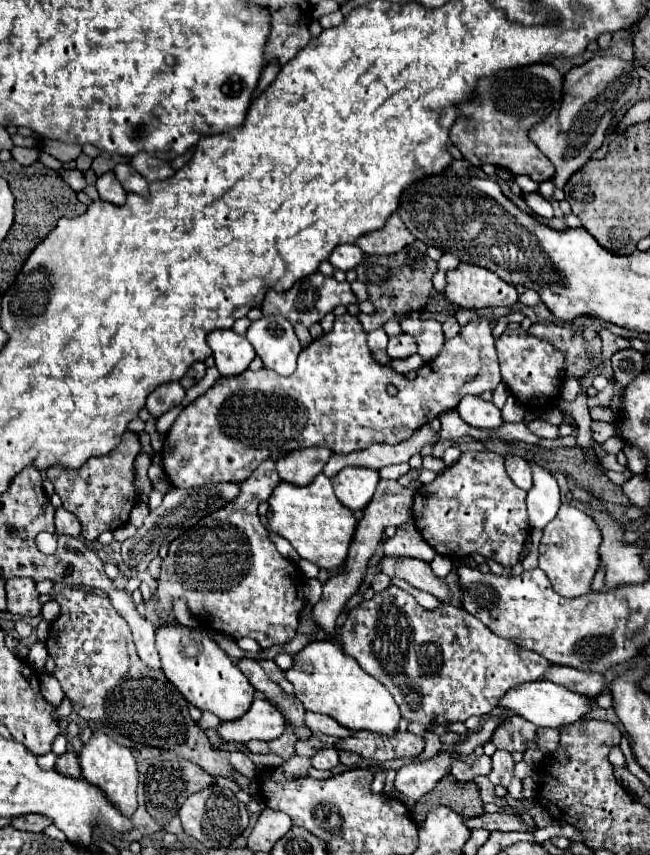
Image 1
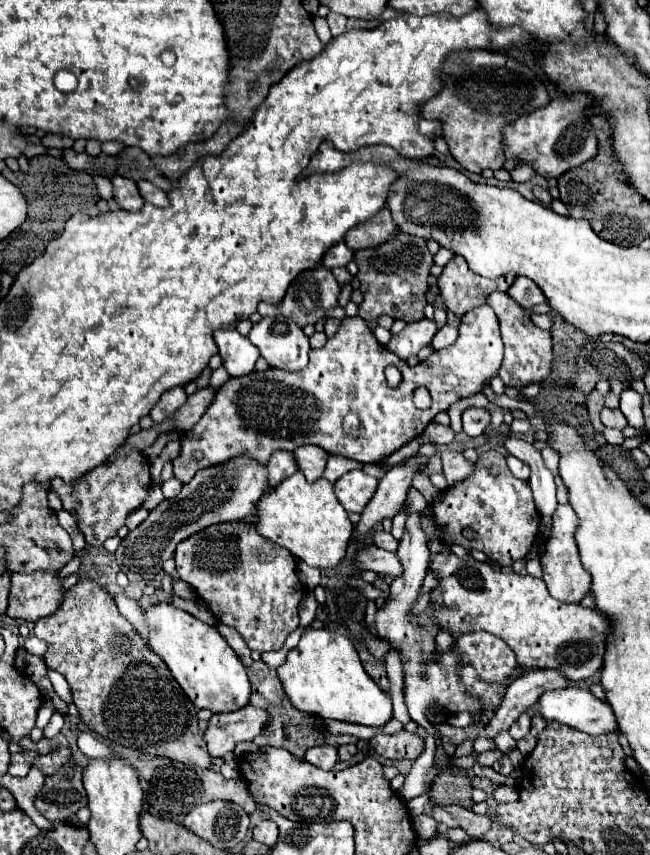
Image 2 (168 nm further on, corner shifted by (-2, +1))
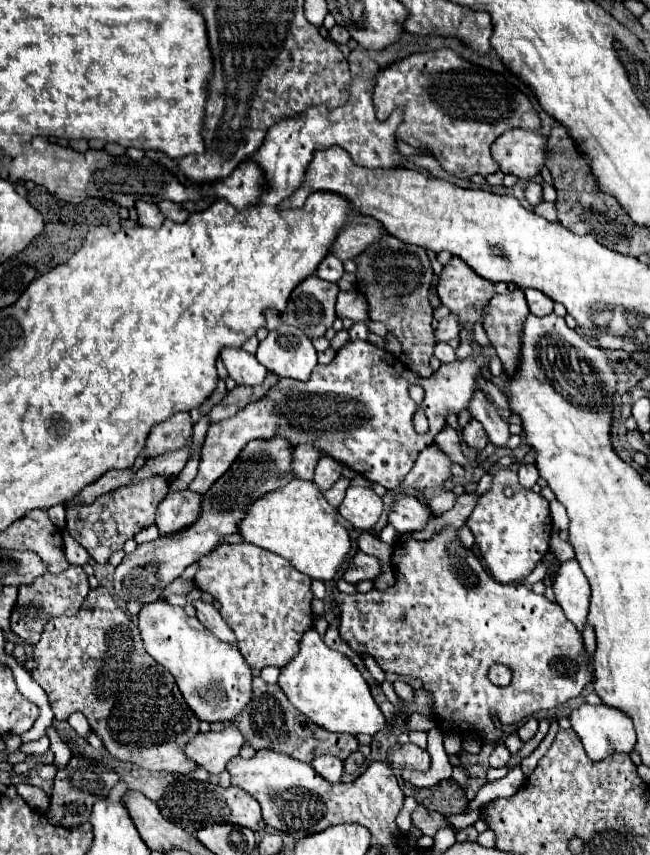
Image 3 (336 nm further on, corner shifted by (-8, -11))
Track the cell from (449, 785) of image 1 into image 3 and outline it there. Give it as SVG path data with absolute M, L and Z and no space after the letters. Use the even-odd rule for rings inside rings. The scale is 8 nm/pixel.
M454 779L440 781L434 787L414 789L414 797L418 799L418 803L422 799L422 805L426 805L426 809L434 809L444 817L454 813L464 813L468 809L466 793Z

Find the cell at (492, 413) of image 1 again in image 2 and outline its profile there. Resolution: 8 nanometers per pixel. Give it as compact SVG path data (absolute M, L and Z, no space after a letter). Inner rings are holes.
M470 407L464 411L462 415L462 423L464 423L464 433L470 437L478 437L484 433L484 429L490 423L490 413L486 409L478 409L478 407Z

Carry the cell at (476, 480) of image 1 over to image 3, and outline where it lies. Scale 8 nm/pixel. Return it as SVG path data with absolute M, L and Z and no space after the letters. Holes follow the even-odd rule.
M498 469L492 475L492 487L478 497L466 525L474 533L486 567L500 583L520 583L526 575L530 575L548 551L548 539L552 531L548 501L532 489L526 491L518 483L518 475L512 469ZM504 487L512 489L510 497L504 493Z

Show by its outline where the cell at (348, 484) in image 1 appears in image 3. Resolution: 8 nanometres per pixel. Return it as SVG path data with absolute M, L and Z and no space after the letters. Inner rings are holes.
M348 487L340 515L358 529L372 529L382 513L382 497L378 497L370 487Z

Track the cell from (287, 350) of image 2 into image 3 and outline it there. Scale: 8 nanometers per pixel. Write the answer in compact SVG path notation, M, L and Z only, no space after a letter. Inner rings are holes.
M282 325L260 341L256 359L278 377L308 381L316 367L316 349L300 329Z

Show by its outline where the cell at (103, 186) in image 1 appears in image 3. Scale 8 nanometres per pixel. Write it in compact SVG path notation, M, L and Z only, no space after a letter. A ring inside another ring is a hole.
M138 201L136 213L138 213L138 223L144 227L152 227L158 229L164 221L164 215L158 211L158 207L154 203L146 203L146 201Z

